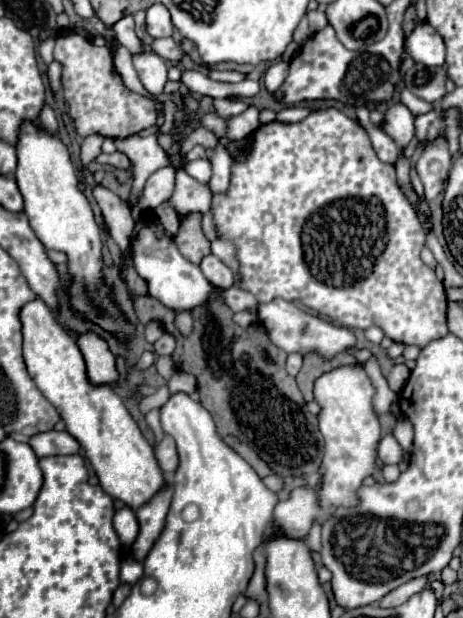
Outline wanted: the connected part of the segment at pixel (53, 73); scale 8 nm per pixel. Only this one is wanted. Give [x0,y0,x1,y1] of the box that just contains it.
[48,61,60,93]

